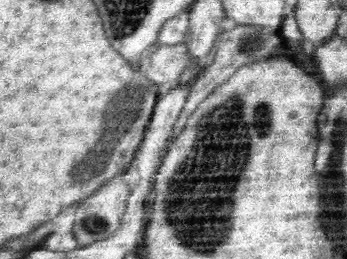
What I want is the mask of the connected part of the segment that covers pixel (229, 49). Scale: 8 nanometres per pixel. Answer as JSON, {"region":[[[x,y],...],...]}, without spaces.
{"region":[[[237,25],[230,30],[223,30],[219,34],[216,42],[216,55],[214,61],[208,67],[204,68],[199,76],[194,80],[187,101],[180,111],[178,122],[174,124],[172,134],[166,146],[170,146],[176,137],[184,130],[188,118],[196,110],[197,106],[213,91],[216,90],[223,82],[226,82],[241,66],[250,65],[255,62],[271,61],[272,58],[284,58],[285,48],[290,45],[289,41],[281,36],[280,29],[270,29],[268,27],[256,25]]]}

